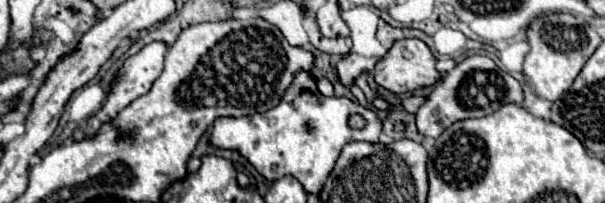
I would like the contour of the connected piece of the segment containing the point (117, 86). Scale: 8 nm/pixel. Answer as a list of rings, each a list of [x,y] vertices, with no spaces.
[[[154,41],[154,43],[146,45],[142,51],[138,51],[136,55],[128,57],[126,63],[124,63],[124,67],[122,67],[122,71],[120,71],[118,81],[112,85],[112,91],[110,91],[110,95],[108,95],[104,107],[102,107],[94,117],[88,119],[86,127],[76,129],[74,135],[72,135],[72,139],[84,139],[86,135],[94,135],[94,133],[100,129],[100,125],[102,125],[104,121],[114,119],[114,117],[116,117],[116,115],[118,115],[126,105],[130,105],[136,97],[148,93],[150,87],[152,87],[152,83],[154,83],[154,79],[156,79],[156,77],[162,73],[162,69],[164,69],[164,55],[166,55],[166,51],[168,51],[168,47],[166,47],[164,43]]]

